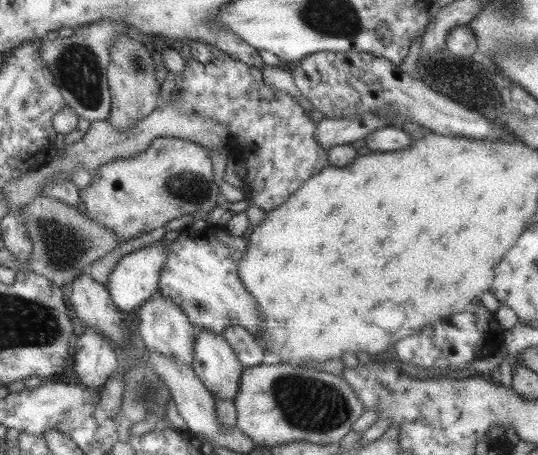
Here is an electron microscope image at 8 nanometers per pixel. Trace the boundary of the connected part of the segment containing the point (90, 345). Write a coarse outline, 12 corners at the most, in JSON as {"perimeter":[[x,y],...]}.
{"perimeter":[[87,327],[74,370],[101,390],[119,372],[115,344]]}

